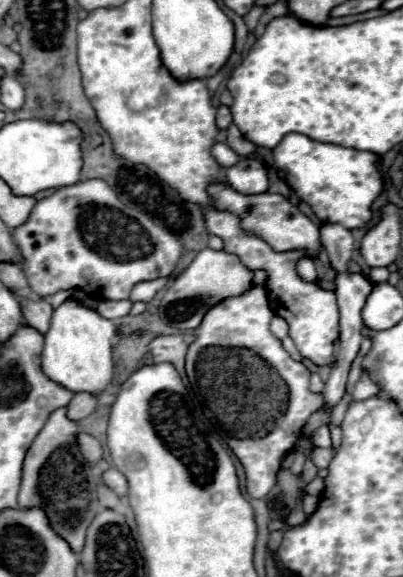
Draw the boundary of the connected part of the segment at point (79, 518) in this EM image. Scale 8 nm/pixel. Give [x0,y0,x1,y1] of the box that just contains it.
[18,407,100,551]

